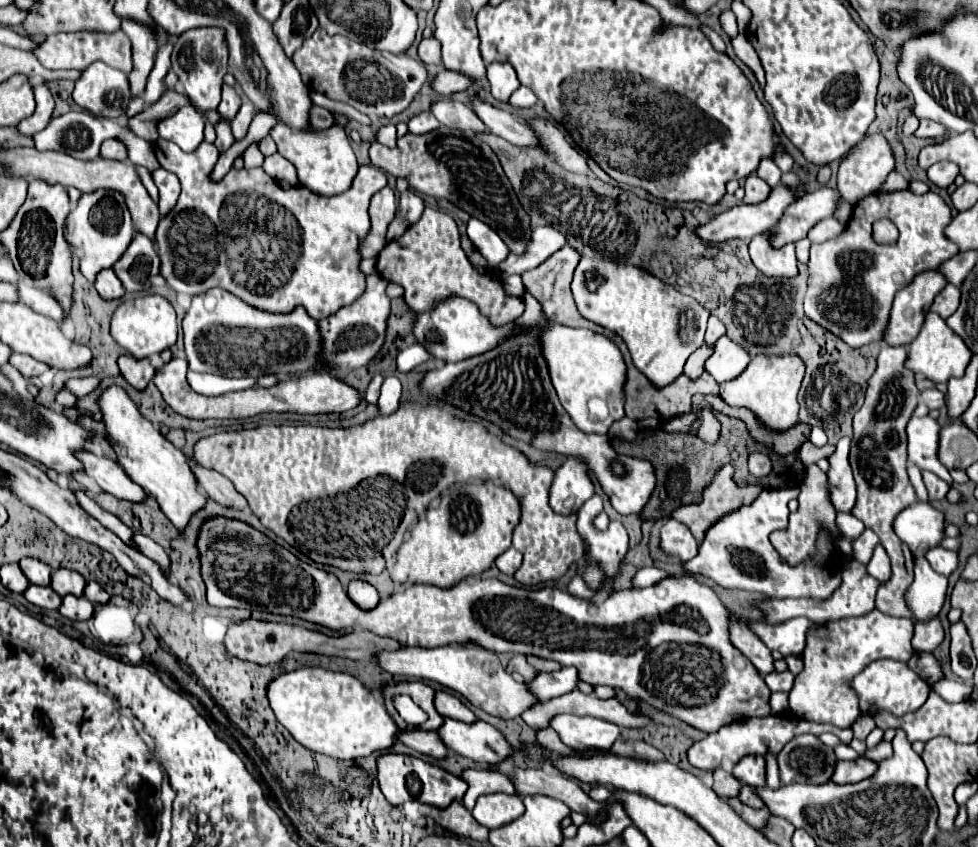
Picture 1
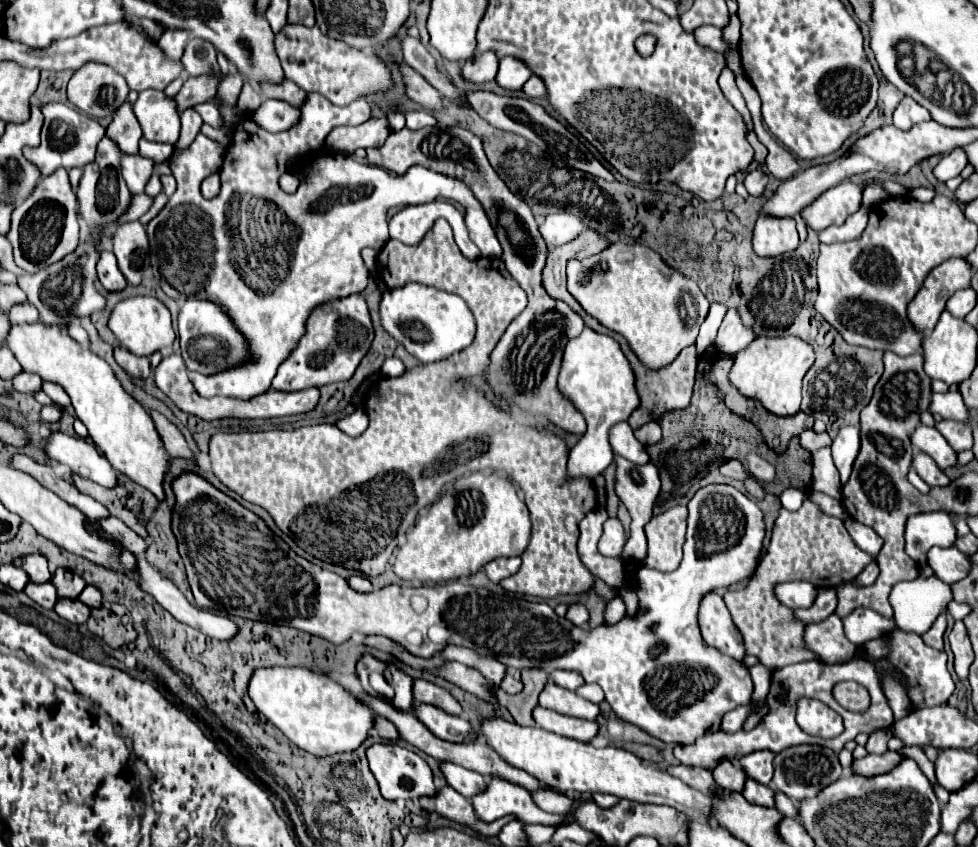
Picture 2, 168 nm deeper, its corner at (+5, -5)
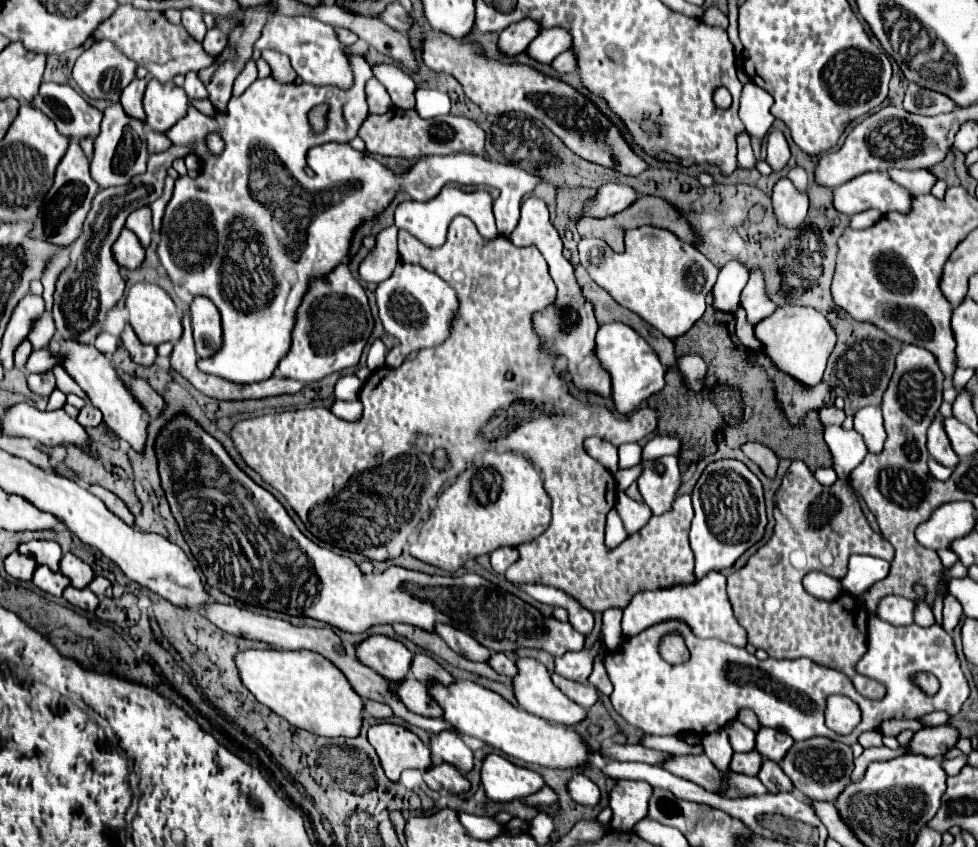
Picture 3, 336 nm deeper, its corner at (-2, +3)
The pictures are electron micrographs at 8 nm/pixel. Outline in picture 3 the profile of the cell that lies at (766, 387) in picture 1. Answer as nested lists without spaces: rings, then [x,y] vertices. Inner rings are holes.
[[[785,306],[785,310],[775,310],[773,316],[755,326],[755,338],[763,344],[763,354],[775,364],[775,368],[789,374],[805,388],[813,388],[821,382],[827,358],[835,348],[833,328],[827,318],[813,308]]]

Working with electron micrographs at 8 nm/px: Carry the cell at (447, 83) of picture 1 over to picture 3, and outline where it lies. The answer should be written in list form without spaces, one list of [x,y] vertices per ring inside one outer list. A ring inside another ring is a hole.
[[[521,20],[511,24],[507,30],[499,34],[497,48],[503,56],[517,56],[521,54],[527,44],[539,34],[539,26],[533,20]]]

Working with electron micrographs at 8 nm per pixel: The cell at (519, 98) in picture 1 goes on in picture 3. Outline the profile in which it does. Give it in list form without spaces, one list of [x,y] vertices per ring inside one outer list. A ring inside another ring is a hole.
[[[571,50],[559,54],[553,62],[551,62],[551,68],[557,72],[557,74],[569,74],[575,70],[575,56]]]

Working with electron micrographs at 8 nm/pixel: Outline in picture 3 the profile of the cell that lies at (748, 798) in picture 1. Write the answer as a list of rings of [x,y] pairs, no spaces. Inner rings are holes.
[[[771,760],[763,762],[761,772],[759,772],[757,778],[763,782],[763,786],[767,788],[767,792],[771,792],[771,794],[791,792],[793,790],[791,780],[787,780],[787,776],[783,774],[783,770],[775,762],[771,762]]]

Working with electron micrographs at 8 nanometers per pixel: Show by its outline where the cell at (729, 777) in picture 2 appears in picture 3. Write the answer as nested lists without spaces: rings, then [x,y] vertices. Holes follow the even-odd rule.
[[[751,750],[747,754],[733,754],[733,760],[729,764],[731,772],[735,774],[745,774],[745,776],[757,776],[759,770],[761,770],[761,756]]]

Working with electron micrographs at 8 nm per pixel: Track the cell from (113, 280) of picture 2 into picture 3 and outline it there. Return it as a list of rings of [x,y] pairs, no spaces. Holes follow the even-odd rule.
[[[127,228],[121,230],[117,242],[113,244],[113,258],[121,268],[127,268],[127,270],[139,268],[145,258],[145,250],[141,248],[137,236]]]

